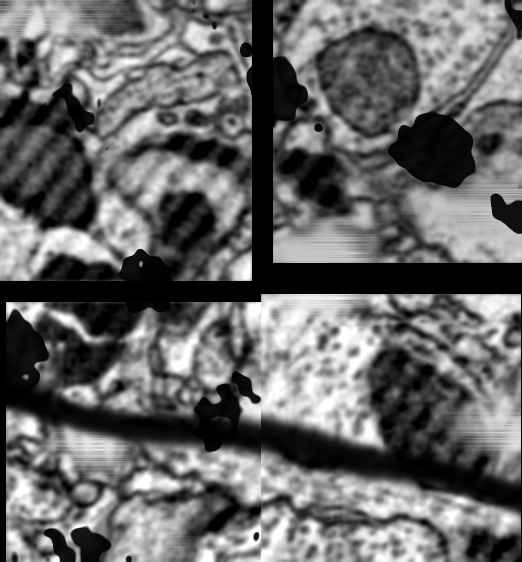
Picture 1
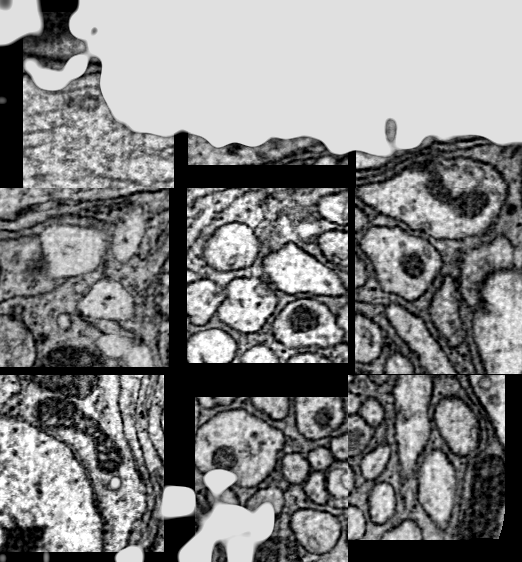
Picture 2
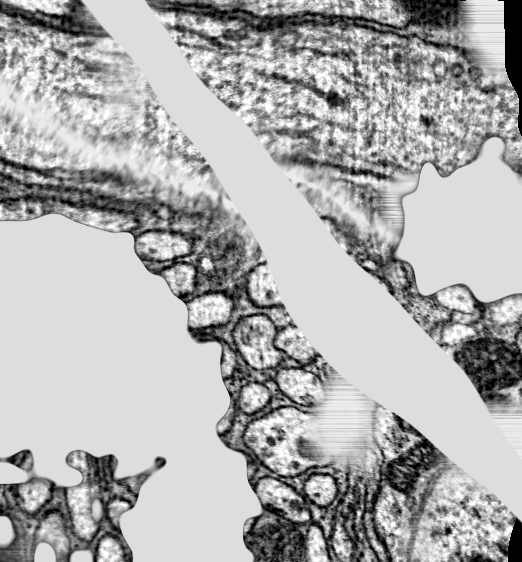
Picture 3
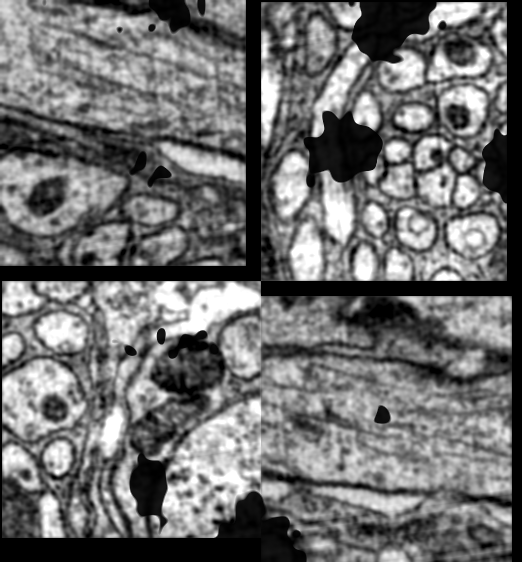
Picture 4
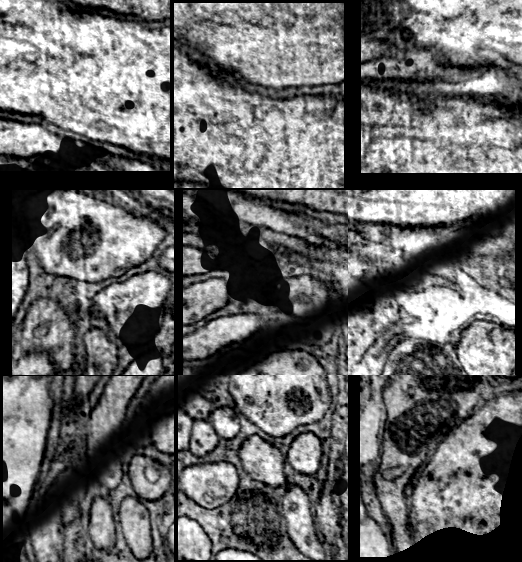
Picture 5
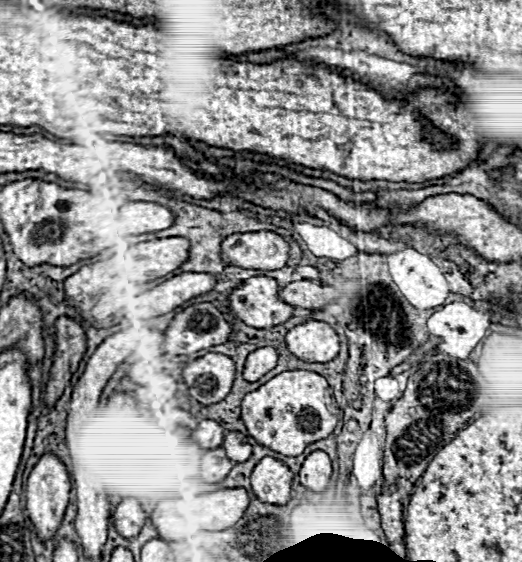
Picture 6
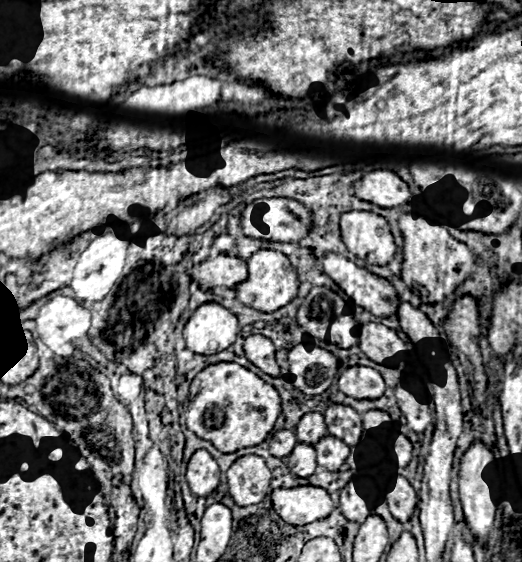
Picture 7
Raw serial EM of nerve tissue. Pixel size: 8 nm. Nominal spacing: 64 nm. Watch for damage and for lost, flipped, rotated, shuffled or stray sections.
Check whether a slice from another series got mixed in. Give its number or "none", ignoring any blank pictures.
1

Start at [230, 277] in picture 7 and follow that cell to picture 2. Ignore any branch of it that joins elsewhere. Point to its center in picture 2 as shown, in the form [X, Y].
[200, 300]

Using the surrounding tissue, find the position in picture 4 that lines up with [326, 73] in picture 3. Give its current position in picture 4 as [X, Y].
[292, 399]

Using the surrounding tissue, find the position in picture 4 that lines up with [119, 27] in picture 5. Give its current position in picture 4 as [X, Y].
[99, 17]

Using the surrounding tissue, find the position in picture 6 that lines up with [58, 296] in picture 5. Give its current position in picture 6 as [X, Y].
[35, 280]

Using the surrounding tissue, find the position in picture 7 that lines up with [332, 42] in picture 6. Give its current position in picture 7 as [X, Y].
[183, 76]

